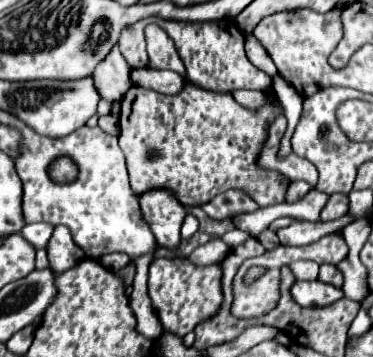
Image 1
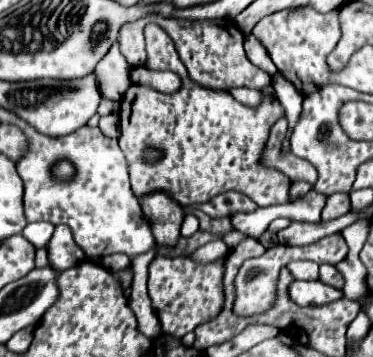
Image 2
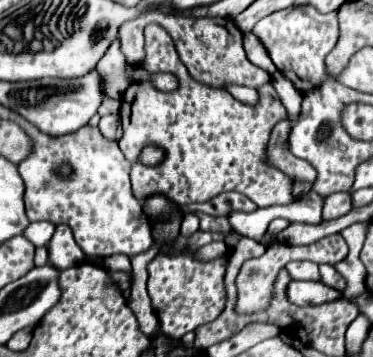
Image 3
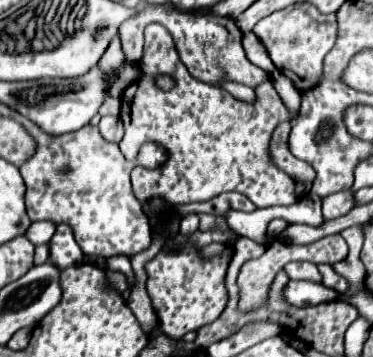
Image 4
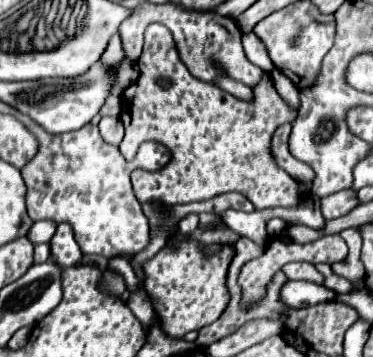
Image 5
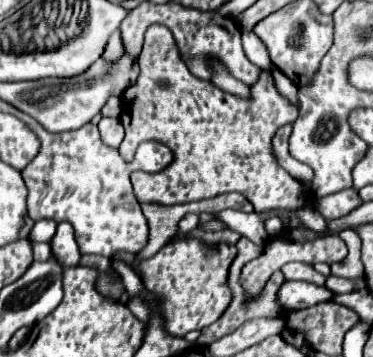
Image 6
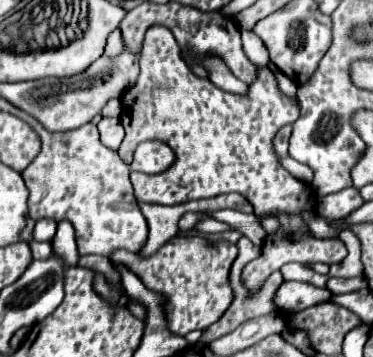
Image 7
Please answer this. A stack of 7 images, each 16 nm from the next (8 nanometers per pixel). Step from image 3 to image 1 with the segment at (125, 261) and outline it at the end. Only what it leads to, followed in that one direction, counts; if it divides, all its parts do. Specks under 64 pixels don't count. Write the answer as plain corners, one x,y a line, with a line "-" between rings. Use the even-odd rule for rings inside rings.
116,252
105,254
101,257
101,264
111,268
113,271
119,271
131,261
127,254

